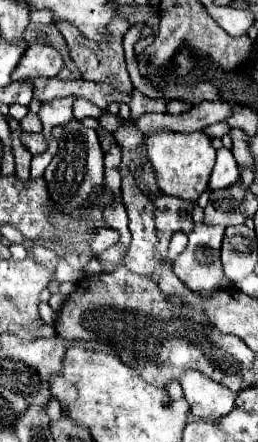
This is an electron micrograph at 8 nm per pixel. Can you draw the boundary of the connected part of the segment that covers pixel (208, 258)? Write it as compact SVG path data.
M194 225L188 233L186 249L174 259L176 277L192 291L218 289L224 277L220 263L220 243L224 237L224 227Z

